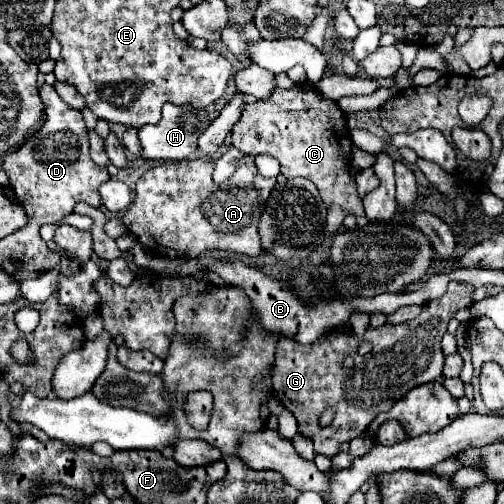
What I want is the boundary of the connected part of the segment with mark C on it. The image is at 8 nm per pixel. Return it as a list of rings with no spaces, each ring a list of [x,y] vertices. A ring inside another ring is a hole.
[[[300,83],[292,89],[274,89],[269,98],[246,104],[230,137],[232,147],[246,155],[268,153],[276,157],[280,161],[280,173],[286,179],[306,177],[318,187],[328,209],[328,237],[338,233],[346,215],[354,215],[358,227],[366,227],[370,223],[364,215],[362,197],[358,197],[354,179],[350,177],[352,137],[346,117],[338,103],[322,97],[316,87],[312,89],[308,83]]]

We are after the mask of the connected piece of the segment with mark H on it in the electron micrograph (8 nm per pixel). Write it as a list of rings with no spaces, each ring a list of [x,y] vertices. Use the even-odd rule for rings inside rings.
[[[166,103],[162,107],[162,119],[158,125],[144,125],[138,131],[142,141],[142,157],[144,159],[158,159],[158,161],[182,161],[196,151],[198,137],[208,127],[208,113],[204,109],[196,109],[192,105],[172,105]]]

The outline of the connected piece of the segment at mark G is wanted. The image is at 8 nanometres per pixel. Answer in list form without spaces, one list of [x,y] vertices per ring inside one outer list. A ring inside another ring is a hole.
[[[452,281],[442,299],[430,301],[422,313],[406,325],[382,325],[376,329],[374,349],[368,355],[356,353],[356,337],[352,333],[322,335],[312,345],[300,345],[294,339],[280,337],[276,347],[276,363],[272,371],[274,395],[296,417],[300,435],[314,443],[314,451],[334,457],[342,443],[362,435],[378,413],[390,411],[396,401],[410,389],[442,377],[444,353],[440,349],[442,335],[456,311],[470,307],[472,285]],[[344,357],[354,359],[354,367],[344,367]],[[328,407],[336,409],[330,427],[320,427],[318,417]]]

